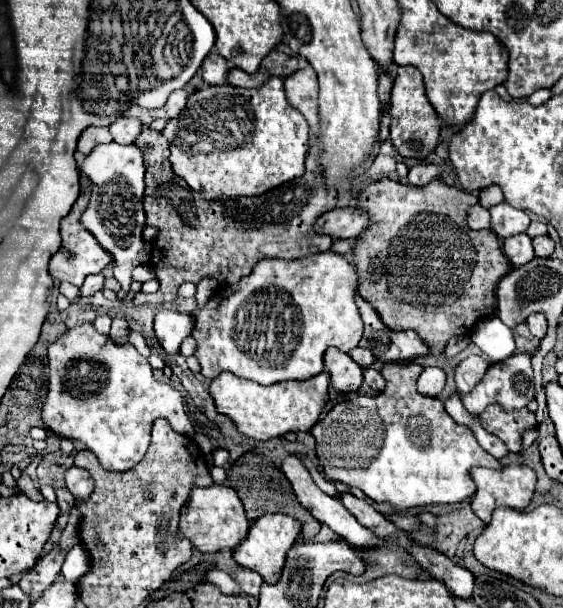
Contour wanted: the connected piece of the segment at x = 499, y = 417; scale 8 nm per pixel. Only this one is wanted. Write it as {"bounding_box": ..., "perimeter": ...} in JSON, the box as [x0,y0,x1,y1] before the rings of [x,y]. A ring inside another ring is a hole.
{"bounding_box":[481,405,535,453],"perimeter":[[[489,405],[483,413],[481,413],[481,425],[483,429],[487,429],[489,433],[497,435],[511,453],[519,453],[523,449],[521,441],[521,433],[527,427],[535,427],[535,415],[529,413],[527,409],[519,409],[519,411],[503,411],[499,405]]]}

